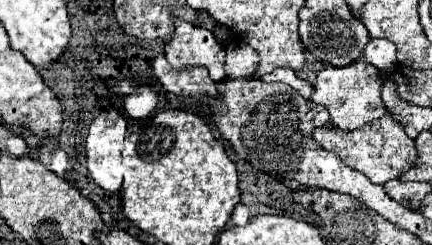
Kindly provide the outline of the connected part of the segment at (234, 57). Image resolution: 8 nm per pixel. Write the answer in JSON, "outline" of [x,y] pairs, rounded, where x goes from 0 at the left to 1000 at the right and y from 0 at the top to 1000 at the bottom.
{"outline":[[[532,176],[523,192],[523,314],[583,314],[595,282],[595,216],[576,184]]]}

